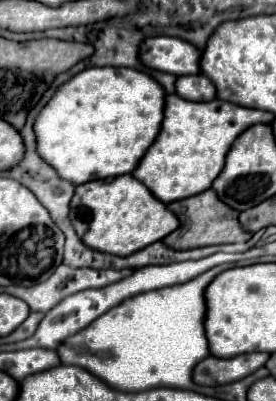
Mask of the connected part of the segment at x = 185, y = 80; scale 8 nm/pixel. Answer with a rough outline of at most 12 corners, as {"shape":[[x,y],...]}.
{"shape":[[199,75],[177,79],[177,95],[189,101],[213,101],[215,85]]}

